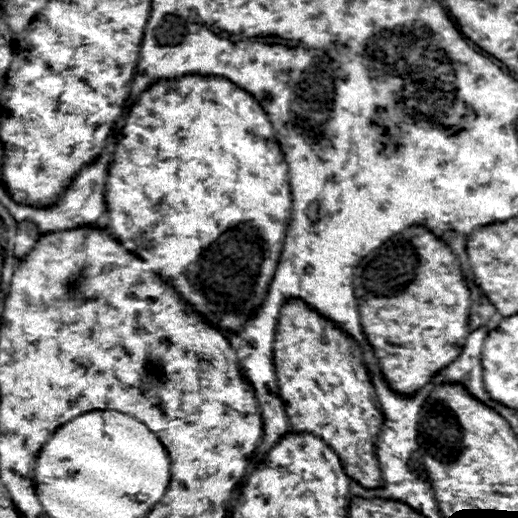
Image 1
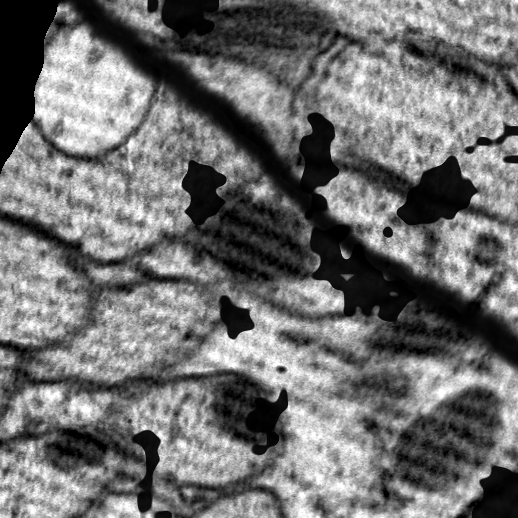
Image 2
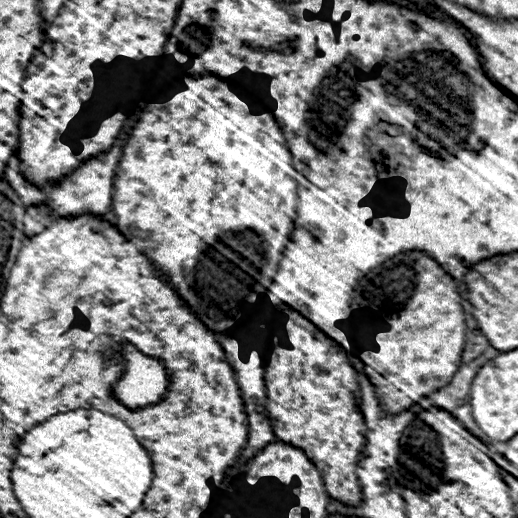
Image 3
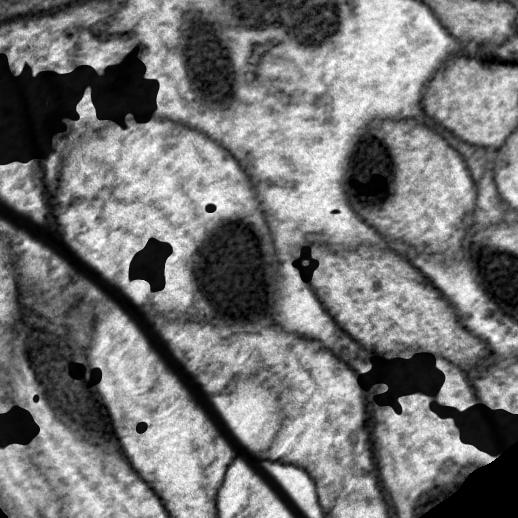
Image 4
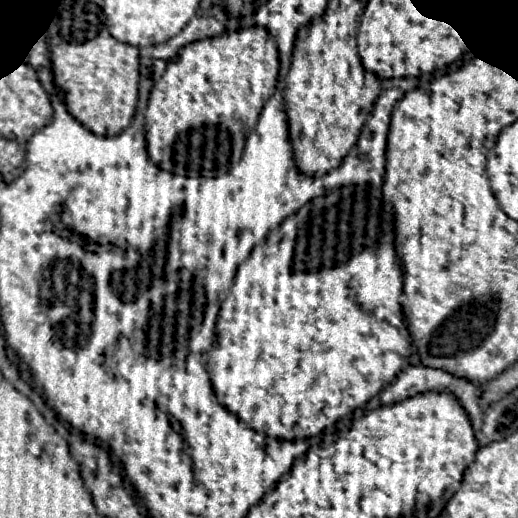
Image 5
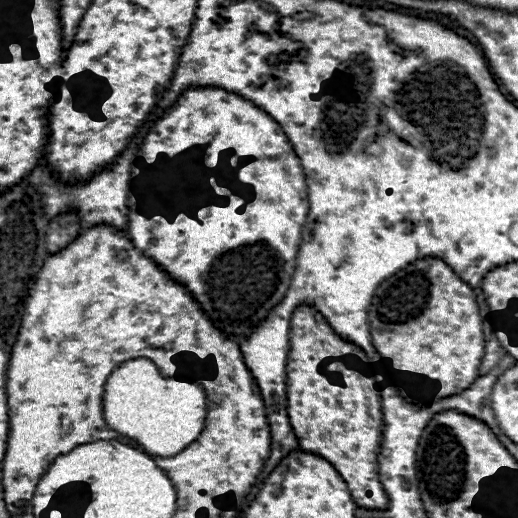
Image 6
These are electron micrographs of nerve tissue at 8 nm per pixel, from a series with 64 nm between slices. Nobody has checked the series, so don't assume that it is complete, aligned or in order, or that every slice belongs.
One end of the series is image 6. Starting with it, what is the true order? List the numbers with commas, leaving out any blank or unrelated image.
6, 4, 3, 1, 2, 5

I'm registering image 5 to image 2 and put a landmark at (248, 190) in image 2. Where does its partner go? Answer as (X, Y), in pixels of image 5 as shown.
(376, 254)

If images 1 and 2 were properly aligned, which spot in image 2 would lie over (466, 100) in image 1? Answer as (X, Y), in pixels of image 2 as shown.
(415, 500)

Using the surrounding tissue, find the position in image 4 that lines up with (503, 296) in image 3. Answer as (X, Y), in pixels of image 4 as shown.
(469, 105)

